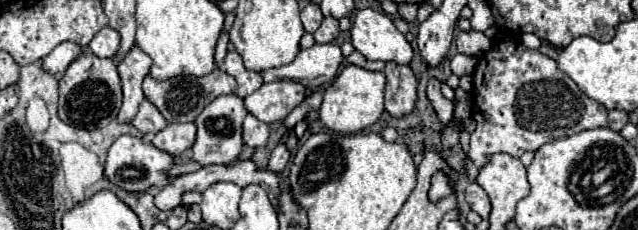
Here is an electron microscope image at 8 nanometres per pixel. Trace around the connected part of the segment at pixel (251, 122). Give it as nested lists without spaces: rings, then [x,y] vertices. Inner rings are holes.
[[[252,114],[246,116],[244,120],[244,144],[250,146],[250,148],[258,148],[258,146],[264,146],[268,142],[268,124],[256,120]]]

